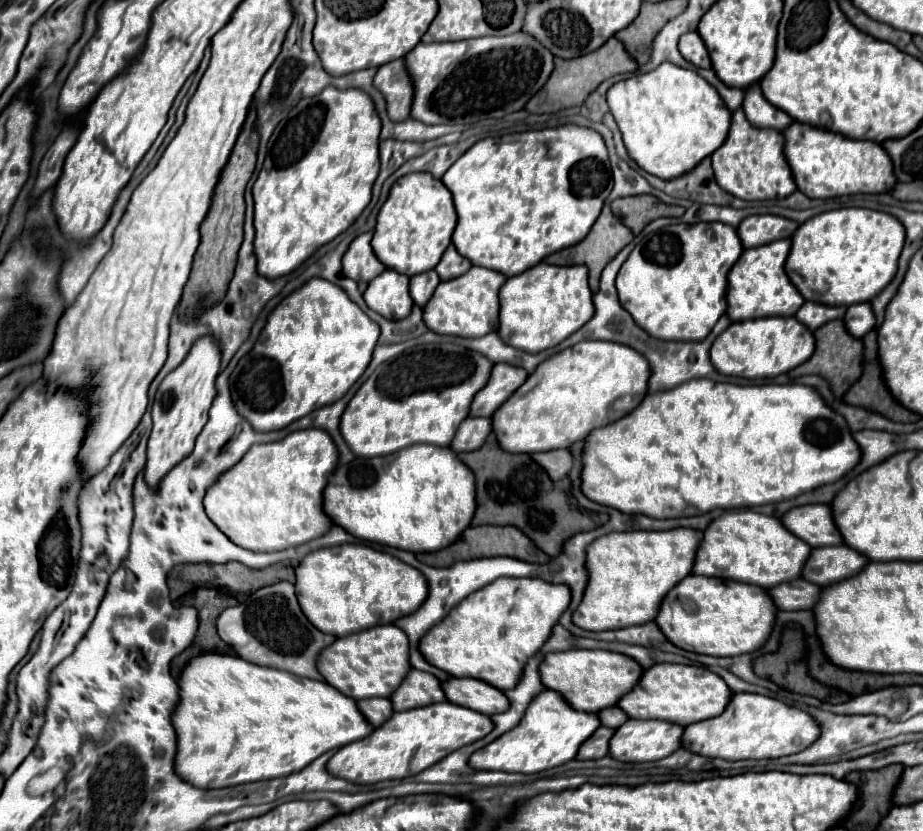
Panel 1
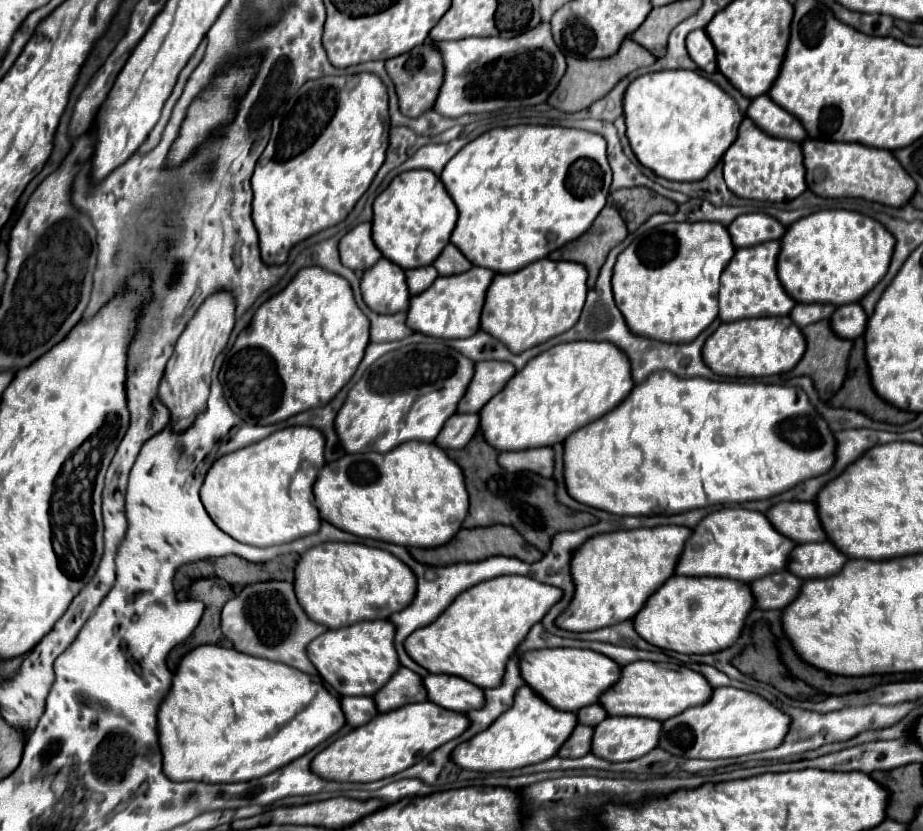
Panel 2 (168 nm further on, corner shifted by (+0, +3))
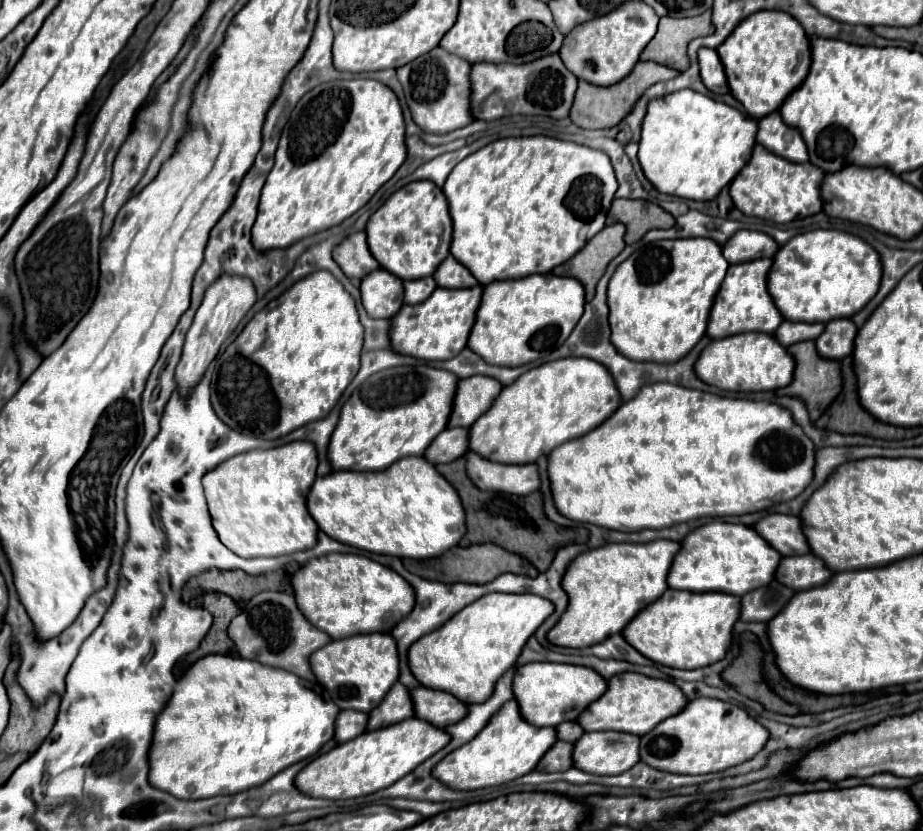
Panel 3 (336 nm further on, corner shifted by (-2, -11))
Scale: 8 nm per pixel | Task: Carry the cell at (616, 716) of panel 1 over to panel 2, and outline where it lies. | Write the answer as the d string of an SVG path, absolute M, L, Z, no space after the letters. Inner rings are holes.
M590 705L590 707L582 707L576 717L578 717L578 723L582 725L598 725L600 719L606 715L606 711L600 707L600 705Z

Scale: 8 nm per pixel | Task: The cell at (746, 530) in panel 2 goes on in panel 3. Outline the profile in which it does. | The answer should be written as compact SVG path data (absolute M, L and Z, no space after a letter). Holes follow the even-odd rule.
M712 521L686 535L668 573L668 585L694 593L717 591L742 597L770 583L780 561L782 555L752 527Z

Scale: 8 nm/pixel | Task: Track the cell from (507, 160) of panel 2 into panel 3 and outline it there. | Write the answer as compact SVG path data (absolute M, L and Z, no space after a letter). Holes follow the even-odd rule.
M508 137L460 161L444 183L454 221L450 253L482 283L548 273L602 231L618 189L606 153L554 137Z

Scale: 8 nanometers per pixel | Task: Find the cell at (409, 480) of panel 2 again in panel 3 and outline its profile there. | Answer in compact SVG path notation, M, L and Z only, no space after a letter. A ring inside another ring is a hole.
M404 457L396 463L392 463L388 469L384 471L332 471L328 473L326 477L318 477L314 481L314 485L310 487L310 493L308 493L308 511L310 515L314 517L314 521L318 523L318 527L330 535L332 539L338 539L340 543L346 543L346 545L352 545L352 547L358 547L358 549L364 549L364 551L372 551L372 553L384 553L384 555L396 555L396 557L410 557L410 559L432 559L432 557L438 557L442 553L446 553L448 549L456 547L458 541L464 537L466 533L466 523L464 523L464 507L460 503L460 497L456 493L456 489L446 481L444 475L440 475L436 471L436 467L426 461L424 457Z

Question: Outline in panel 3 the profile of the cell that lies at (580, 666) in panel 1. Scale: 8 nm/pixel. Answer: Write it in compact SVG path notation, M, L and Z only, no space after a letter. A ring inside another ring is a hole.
M526 663L514 675L514 697L528 723L536 727L556 727L564 721L576 721L582 711L602 697L606 679L590 667L566 663Z

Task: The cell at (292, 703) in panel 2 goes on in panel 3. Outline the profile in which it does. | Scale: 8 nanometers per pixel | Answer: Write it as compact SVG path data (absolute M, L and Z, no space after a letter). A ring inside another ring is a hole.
M206 655L206 657L198 659L188 669L188 673L184 673L184 677L176 683L176 689L174 689L168 705L164 707L162 715L158 715L158 723L154 727L154 743L150 747L150 785L158 787L162 791L168 791L170 795L183 800L216 797L216 795L234 795L234 793L240 793L240 791L246 791L252 787L260 787L262 783L272 779L276 773L284 771L286 767L316 755L320 751L320 747L334 737L334 721L336 721L338 711L340 709L330 701L330 697L326 693L314 691L314 687L308 681L298 679L298 675L290 675L288 671L278 671L274 667L260 665L258 661L248 661L248 659L240 659L240 657Z

